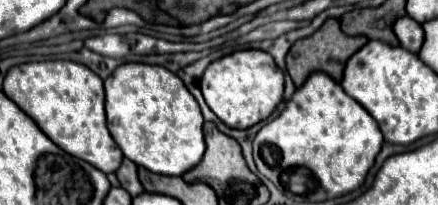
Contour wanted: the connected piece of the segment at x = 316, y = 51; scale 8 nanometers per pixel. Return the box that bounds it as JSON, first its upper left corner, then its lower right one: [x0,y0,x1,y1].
[287,18,367,88]

